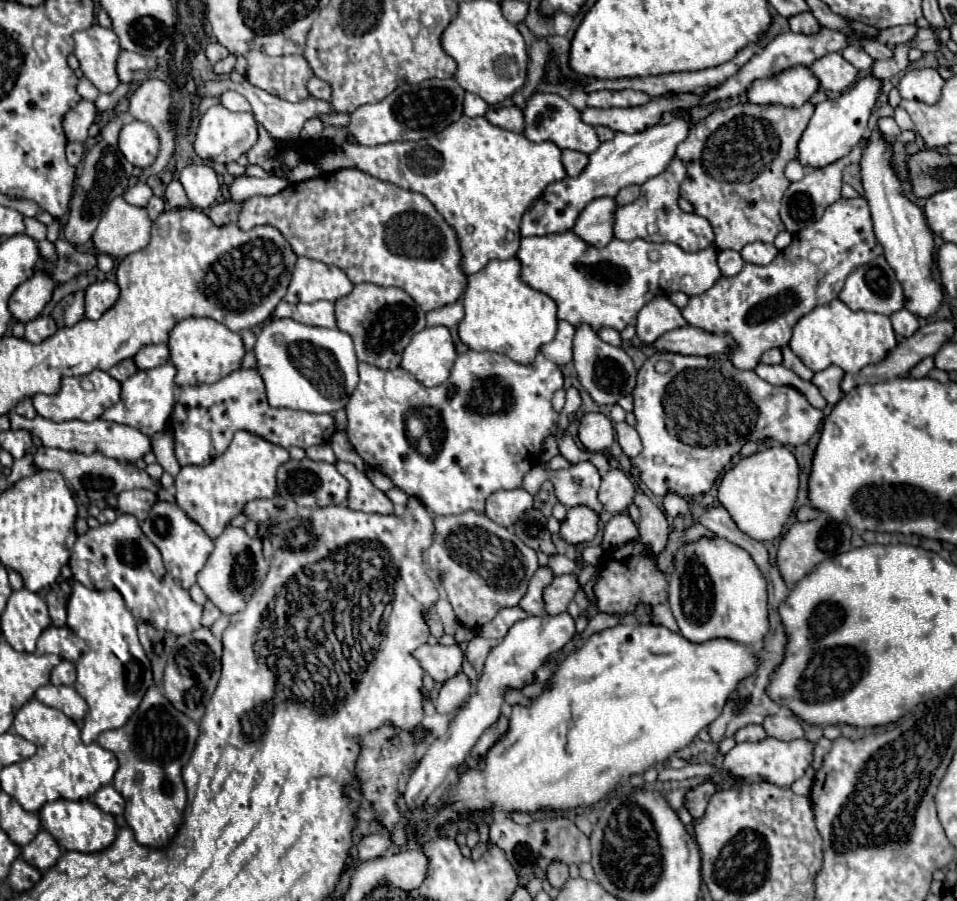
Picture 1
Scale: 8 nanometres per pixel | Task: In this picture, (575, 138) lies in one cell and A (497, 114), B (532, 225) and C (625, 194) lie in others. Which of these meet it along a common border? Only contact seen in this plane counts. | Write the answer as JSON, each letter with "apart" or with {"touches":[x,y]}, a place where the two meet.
{"A":{"touches":[524,120]},"B":{"touches":[595,149]},"C":"apart"}

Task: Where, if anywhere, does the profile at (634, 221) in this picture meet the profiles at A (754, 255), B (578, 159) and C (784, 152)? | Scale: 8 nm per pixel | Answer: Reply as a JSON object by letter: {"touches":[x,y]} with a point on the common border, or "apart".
{"A":"apart","B":"apart","C":{"touches":[708,223]}}

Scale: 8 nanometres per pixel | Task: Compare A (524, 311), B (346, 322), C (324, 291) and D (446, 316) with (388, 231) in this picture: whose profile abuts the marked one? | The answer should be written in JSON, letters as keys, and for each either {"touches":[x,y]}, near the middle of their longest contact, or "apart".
{"A":{"touches":[465,287]},"B":{"touches":[396,287]},"C":{"touches":[329,265]},"D":{"touches":[443,305]}}

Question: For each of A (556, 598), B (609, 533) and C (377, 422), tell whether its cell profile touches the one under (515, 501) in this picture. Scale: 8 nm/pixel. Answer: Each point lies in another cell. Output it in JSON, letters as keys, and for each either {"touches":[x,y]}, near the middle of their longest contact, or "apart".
{"A":"apart","B":"apart","C":{"touches":[497,491]}}

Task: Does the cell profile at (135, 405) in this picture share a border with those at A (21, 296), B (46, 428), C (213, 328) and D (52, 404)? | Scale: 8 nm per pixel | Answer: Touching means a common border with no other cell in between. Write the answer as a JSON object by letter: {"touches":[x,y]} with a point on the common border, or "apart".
{"A":"apart","B":{"touches":[126,425]},"C":{"touches":[176,372]},"D":{"touches":[116,402]}}

